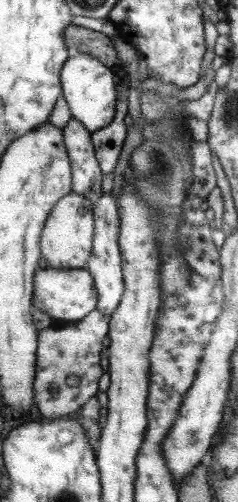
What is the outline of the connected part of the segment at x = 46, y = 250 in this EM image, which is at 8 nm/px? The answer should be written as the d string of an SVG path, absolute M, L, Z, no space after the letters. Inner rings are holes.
M71 192L53 208L41 235L41 256L45 258L47 267L56 270L86 268L93 256L93 233L96 229L93 205L85 196Z

